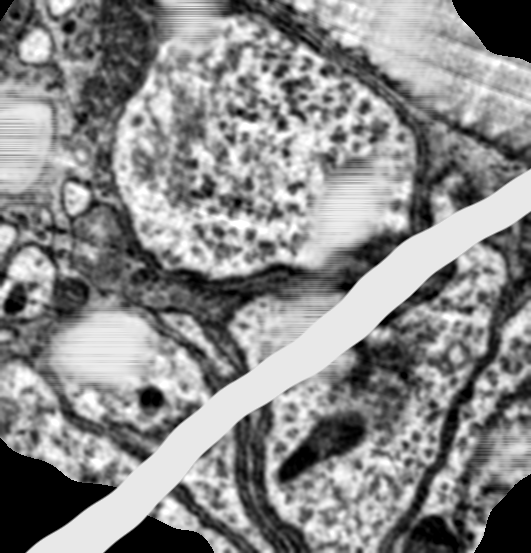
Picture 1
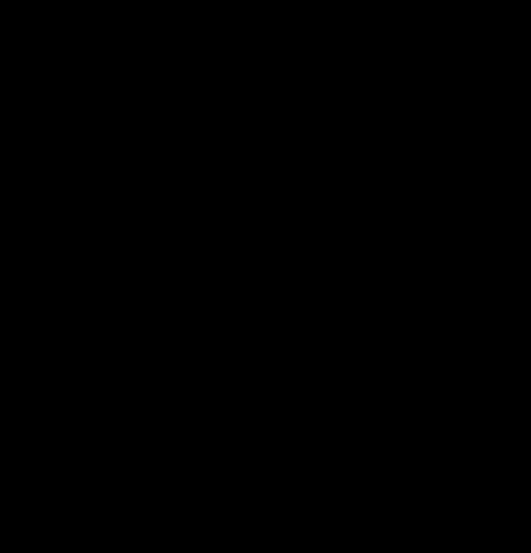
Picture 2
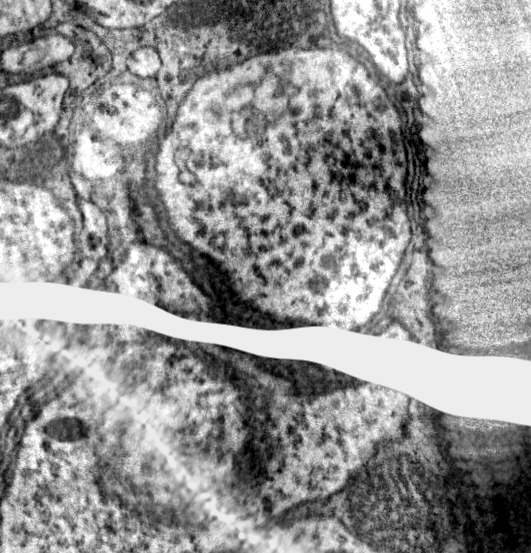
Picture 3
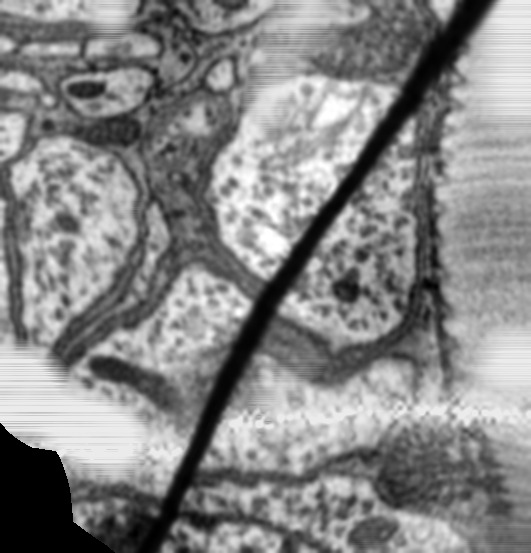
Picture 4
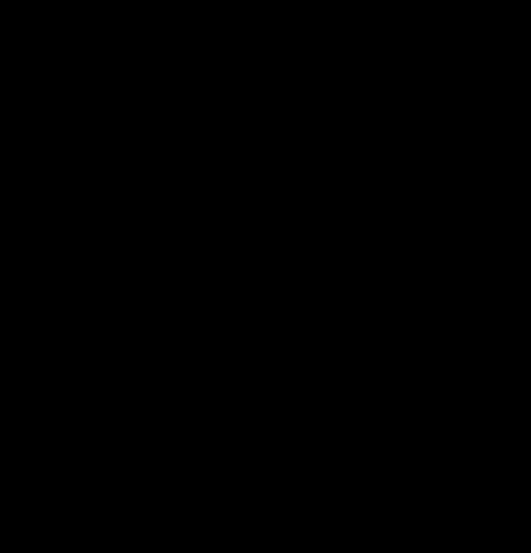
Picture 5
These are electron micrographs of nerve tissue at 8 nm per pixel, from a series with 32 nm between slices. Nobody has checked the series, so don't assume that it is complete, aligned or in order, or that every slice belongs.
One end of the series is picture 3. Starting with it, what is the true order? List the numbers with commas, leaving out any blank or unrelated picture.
3, 4, 1

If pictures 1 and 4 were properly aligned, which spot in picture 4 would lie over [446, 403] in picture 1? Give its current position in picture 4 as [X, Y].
[226, 457]

